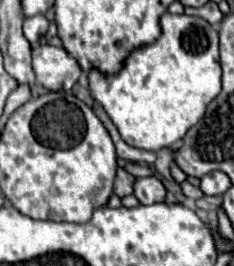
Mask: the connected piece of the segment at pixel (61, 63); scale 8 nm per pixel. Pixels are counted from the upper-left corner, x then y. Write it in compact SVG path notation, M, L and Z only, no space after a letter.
M40 44L32 50L32 66L36 80L46 90L70 90L80 78L78 62L64 48Z

